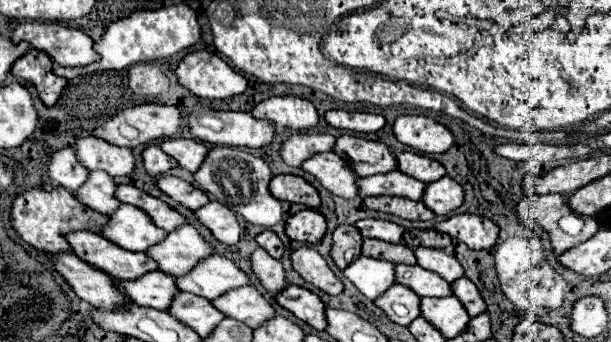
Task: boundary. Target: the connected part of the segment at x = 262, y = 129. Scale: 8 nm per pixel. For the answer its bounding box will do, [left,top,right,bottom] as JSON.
[188,112,274,148]

